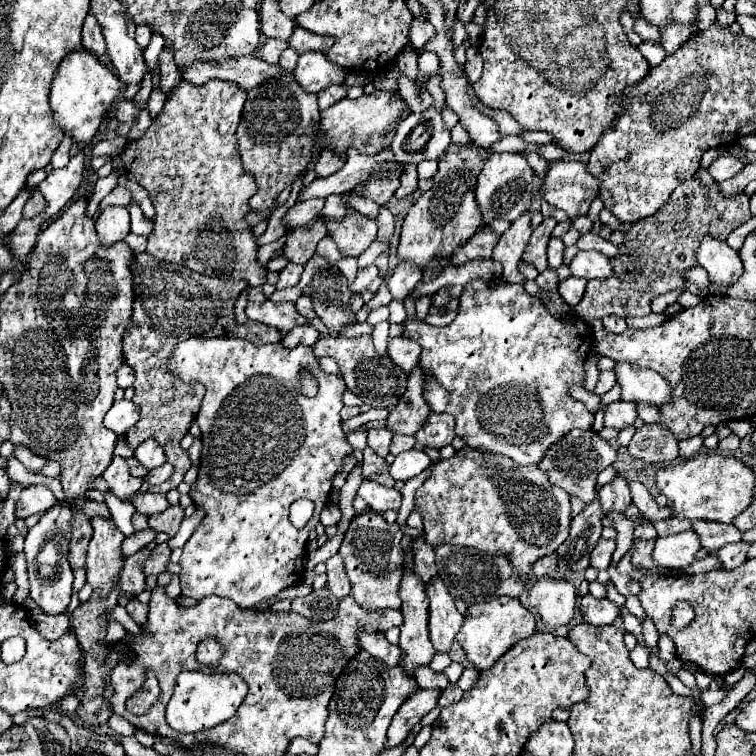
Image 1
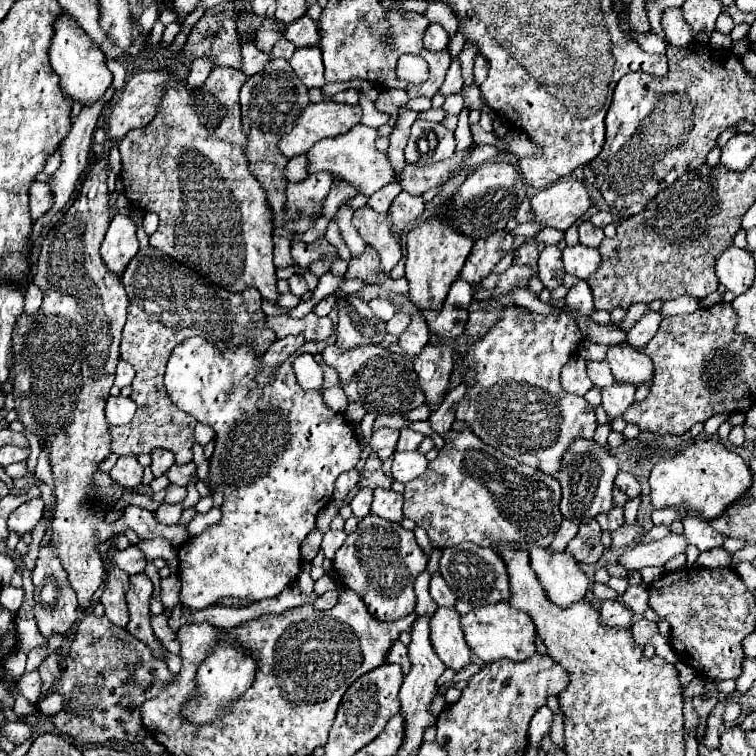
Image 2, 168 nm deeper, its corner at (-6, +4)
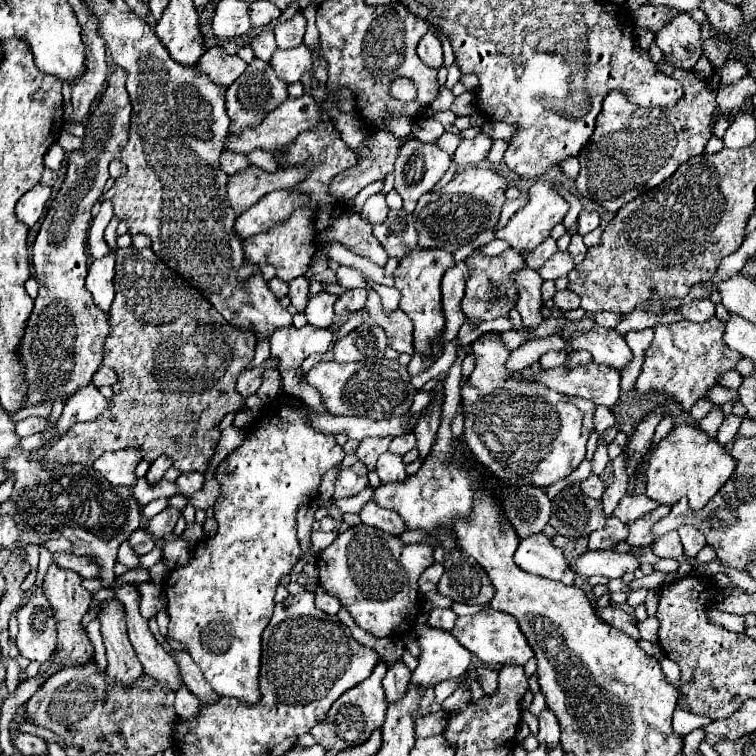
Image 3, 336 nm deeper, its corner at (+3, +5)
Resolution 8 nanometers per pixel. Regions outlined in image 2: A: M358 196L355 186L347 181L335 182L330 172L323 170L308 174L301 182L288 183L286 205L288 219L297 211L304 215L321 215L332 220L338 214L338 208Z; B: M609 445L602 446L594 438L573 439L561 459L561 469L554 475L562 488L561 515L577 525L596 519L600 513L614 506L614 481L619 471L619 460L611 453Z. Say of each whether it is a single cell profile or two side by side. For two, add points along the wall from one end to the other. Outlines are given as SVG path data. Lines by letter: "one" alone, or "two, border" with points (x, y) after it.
A: two, border (334, 181), (322, 201), (320, 214)
B: one

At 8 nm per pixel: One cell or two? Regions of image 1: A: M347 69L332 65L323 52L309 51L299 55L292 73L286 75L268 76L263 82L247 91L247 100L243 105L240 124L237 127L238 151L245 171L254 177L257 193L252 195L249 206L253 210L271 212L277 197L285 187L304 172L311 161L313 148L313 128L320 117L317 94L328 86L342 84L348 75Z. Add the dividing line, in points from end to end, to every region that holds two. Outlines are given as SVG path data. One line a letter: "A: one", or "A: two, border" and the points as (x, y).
A: two, border (292, 73), (293, 78), (304, 89), (316, 95)

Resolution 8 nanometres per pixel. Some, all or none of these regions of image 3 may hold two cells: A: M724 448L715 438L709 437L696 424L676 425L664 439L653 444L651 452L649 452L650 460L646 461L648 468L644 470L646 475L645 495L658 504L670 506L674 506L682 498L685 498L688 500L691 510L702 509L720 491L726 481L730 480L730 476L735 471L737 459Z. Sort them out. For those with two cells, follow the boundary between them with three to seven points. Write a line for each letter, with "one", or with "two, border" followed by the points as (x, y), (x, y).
A: one

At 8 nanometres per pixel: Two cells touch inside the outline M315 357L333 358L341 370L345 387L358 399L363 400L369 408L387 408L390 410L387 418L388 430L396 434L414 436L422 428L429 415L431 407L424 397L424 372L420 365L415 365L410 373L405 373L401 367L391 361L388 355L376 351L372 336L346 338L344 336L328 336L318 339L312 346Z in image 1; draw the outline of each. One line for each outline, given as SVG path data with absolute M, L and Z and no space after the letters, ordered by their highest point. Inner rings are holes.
M364 335L360 337L346 338L344 336L328 336L318 339L312 346L315 357L325 356L333 358L341 370L345 387L358 399L363 400L369 408L387 408L393 410L397 406L408 382L408 373L391 361L388 355L376 351L372 336Z
M415 365L408 373L408 382L403 397L397 406L390 410L387 418L388 430L396 434L414 436L422 428L429 415L431 407L424 397L424 372L420 365Z

